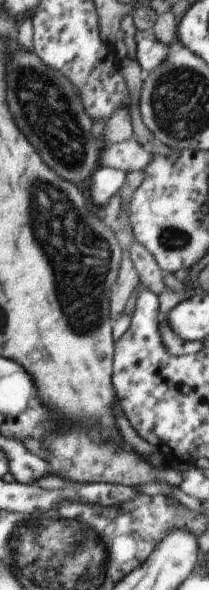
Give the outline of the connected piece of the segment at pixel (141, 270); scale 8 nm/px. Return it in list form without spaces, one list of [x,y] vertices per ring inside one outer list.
[[[135,241],[129,248],[129,256],[139,275],[140,284],[143,284],[155,296],[163,294],[166,287],[163,282],[163,272],[147,248]]]

